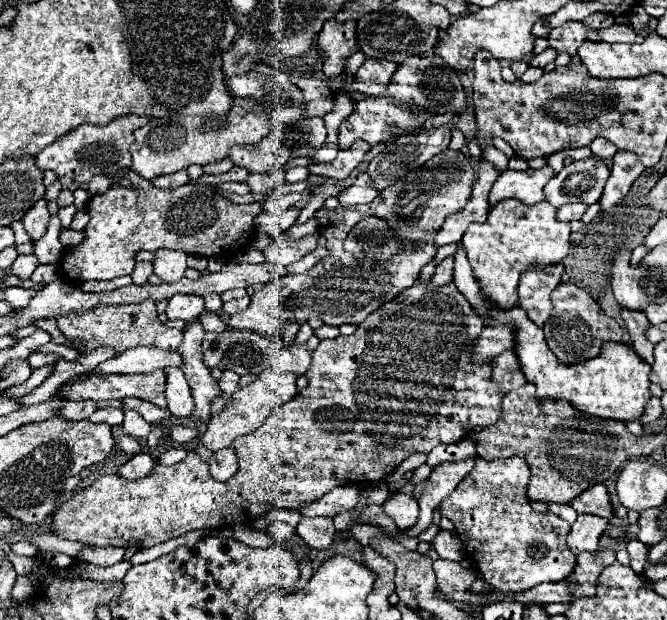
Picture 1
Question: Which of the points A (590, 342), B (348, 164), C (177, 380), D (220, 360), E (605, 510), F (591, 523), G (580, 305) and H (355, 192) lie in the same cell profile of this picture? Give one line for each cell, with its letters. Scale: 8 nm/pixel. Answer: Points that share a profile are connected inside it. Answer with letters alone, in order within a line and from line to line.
A G
B
C
D
E
F
H

